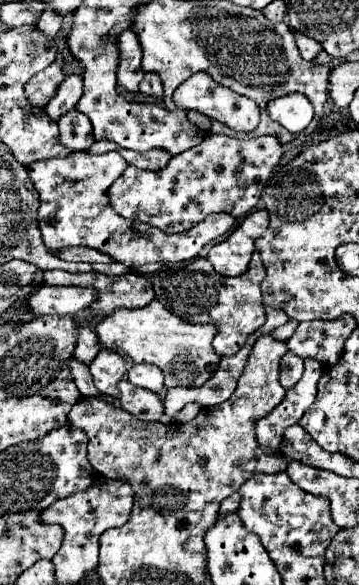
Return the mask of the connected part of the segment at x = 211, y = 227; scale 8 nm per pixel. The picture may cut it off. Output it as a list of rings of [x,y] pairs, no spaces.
[[[83,151],[73,153],[65,159],[37,161],[31,167],[27,167],[27,173],[41,199],[39,229],[43,243],[49,251],[83,245],[109,253],[115,261],[121,261],[127,267],[137,267],[153,261],[171,263],[197,257],[209,241],[223,237],[235,225],[233,217],[225,213],[215,213],[207,215],[203,223],[197,223],[197,227],[191,227],[185,233],[167,235],[165,231],[157,231],[155,227],[147,227],[145,223],[135,223],[117,215],[109,205],[107,189],[117,177],[123,175],[125,169],[127,163],[119,153],[87,155]]]

